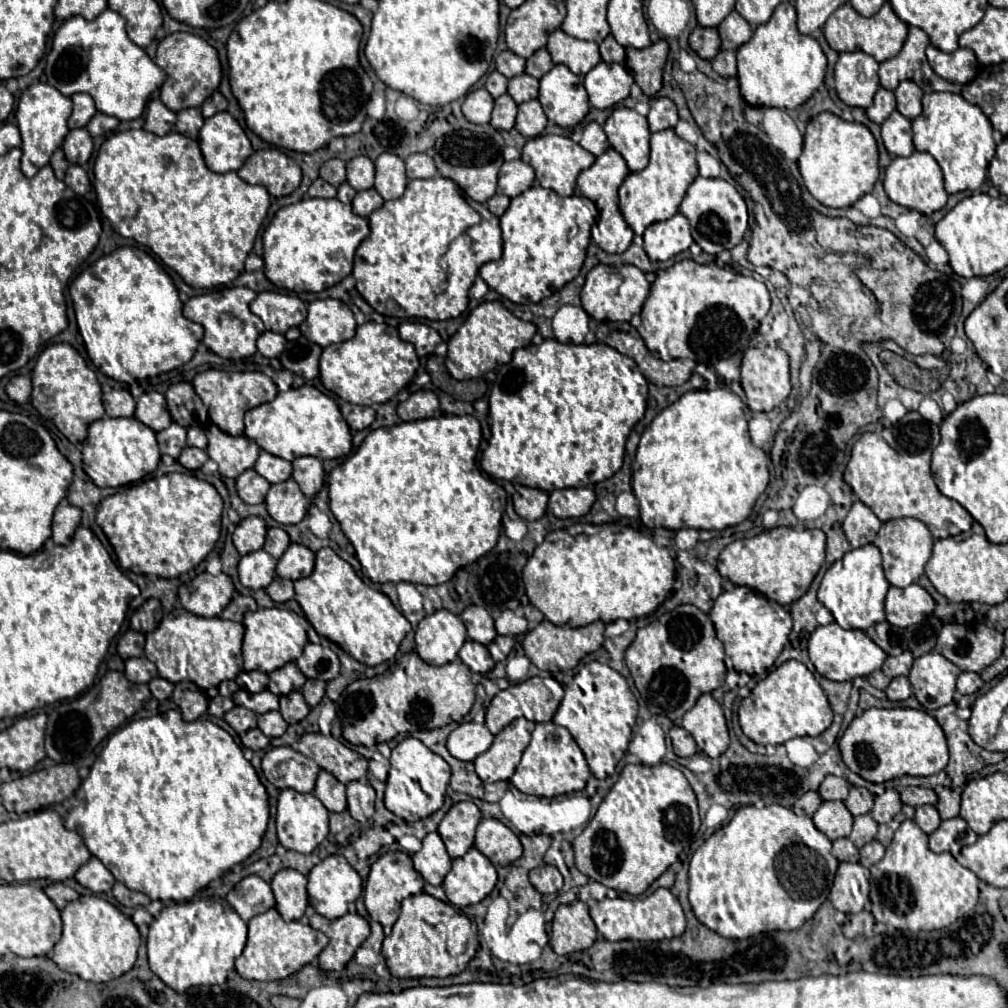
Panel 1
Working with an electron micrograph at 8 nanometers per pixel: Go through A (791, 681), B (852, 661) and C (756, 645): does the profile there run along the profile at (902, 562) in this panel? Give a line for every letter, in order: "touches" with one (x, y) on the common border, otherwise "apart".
A: apart
B: apart
C: apart

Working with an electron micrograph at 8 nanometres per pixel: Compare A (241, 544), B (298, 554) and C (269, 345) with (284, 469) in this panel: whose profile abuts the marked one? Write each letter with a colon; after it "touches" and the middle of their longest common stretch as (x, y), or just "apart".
A: apart
B: apart
C: apart

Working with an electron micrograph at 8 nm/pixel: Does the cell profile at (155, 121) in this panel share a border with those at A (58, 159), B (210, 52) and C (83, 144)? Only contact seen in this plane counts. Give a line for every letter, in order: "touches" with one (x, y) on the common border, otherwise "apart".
A: apart
B: touches (166, 105)
C: apart

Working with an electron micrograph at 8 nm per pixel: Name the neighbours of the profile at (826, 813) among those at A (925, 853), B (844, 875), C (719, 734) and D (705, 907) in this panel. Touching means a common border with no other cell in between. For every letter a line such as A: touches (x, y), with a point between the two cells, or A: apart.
A: apart
B: apart
C: apart
D: touches (821, 831)

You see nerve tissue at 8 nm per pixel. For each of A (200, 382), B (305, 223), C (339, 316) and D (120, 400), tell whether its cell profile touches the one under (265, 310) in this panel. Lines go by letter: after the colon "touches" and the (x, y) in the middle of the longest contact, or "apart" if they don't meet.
A: apart
B: touches (288, 291)
C: touches (305, 316)
D: apart

